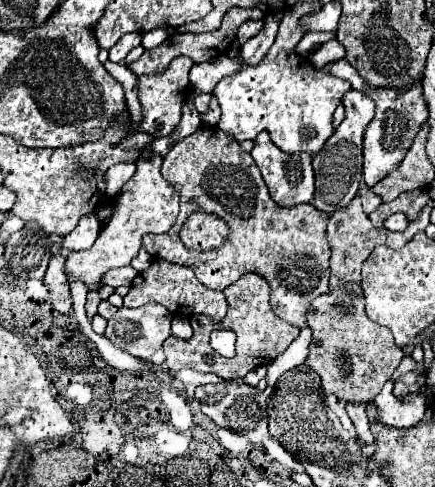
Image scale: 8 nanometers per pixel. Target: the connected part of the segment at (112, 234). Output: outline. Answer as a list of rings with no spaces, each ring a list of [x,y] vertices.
[[[150,155],[150,157],[138,157],[138,169],[130,177],[130,181],[124,183],[124,187],[114,195],[110,201],[112,215],[104,221],[104,227],[96,239],[96,243],[88,251],[72,251],[66,257],[66,277],[70,283],[82,281],[88,291],[96,289],[104,277],[106,271],[114,267],[130,265],[130,261],[138,255],[142,247],[142,235],[146,233],[166,233],[176,217],[178,217],[178,193],[162,179],[160,175],[162,155]]]

